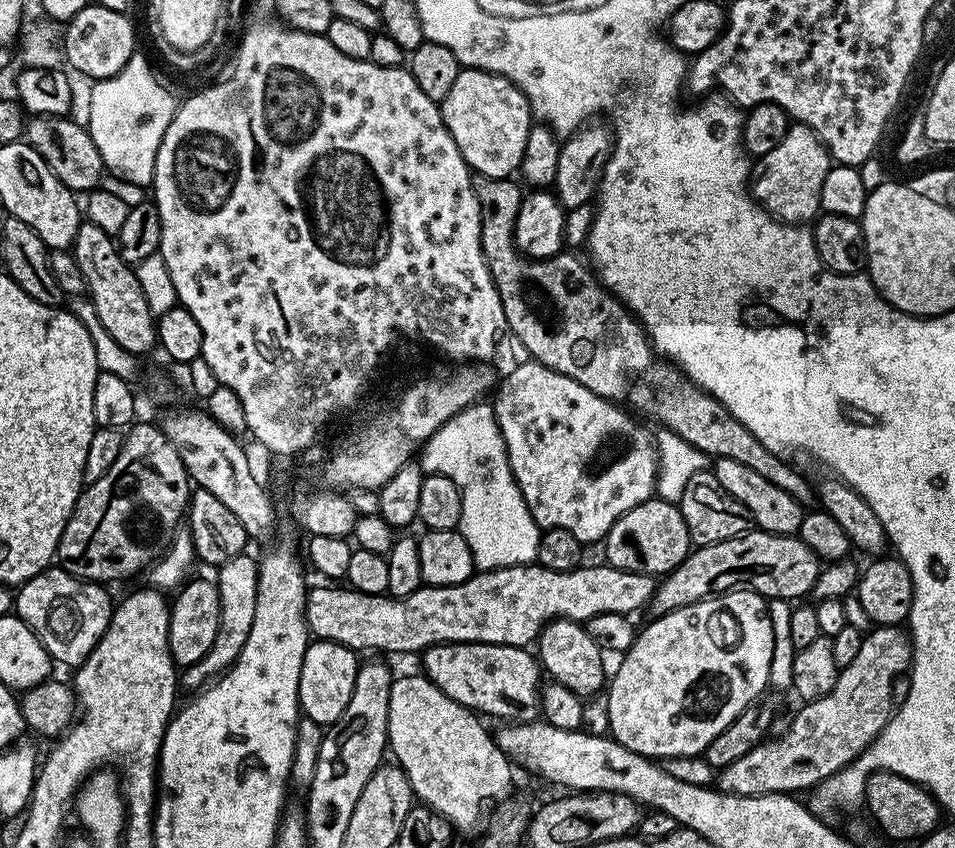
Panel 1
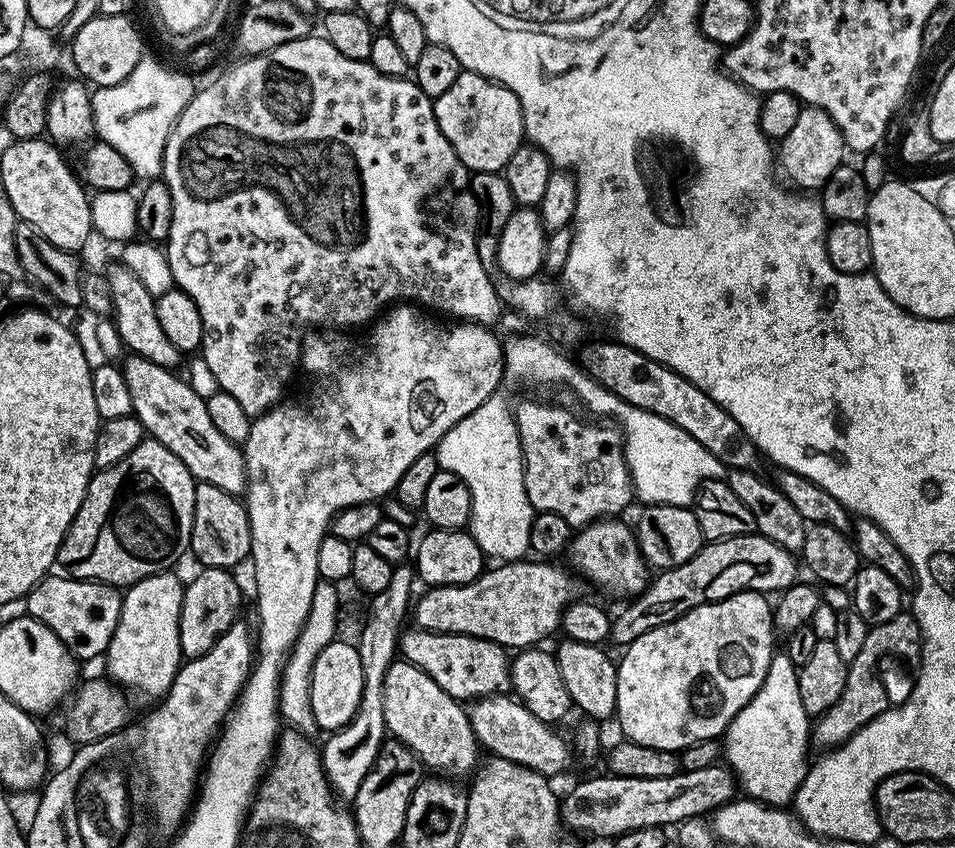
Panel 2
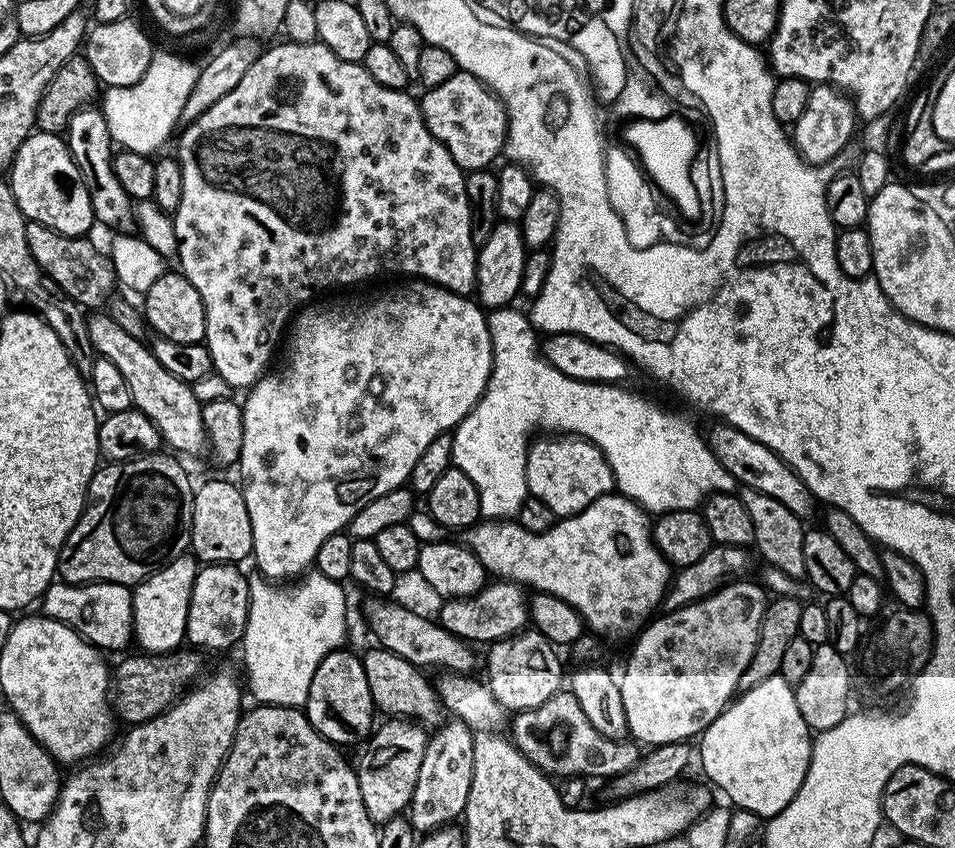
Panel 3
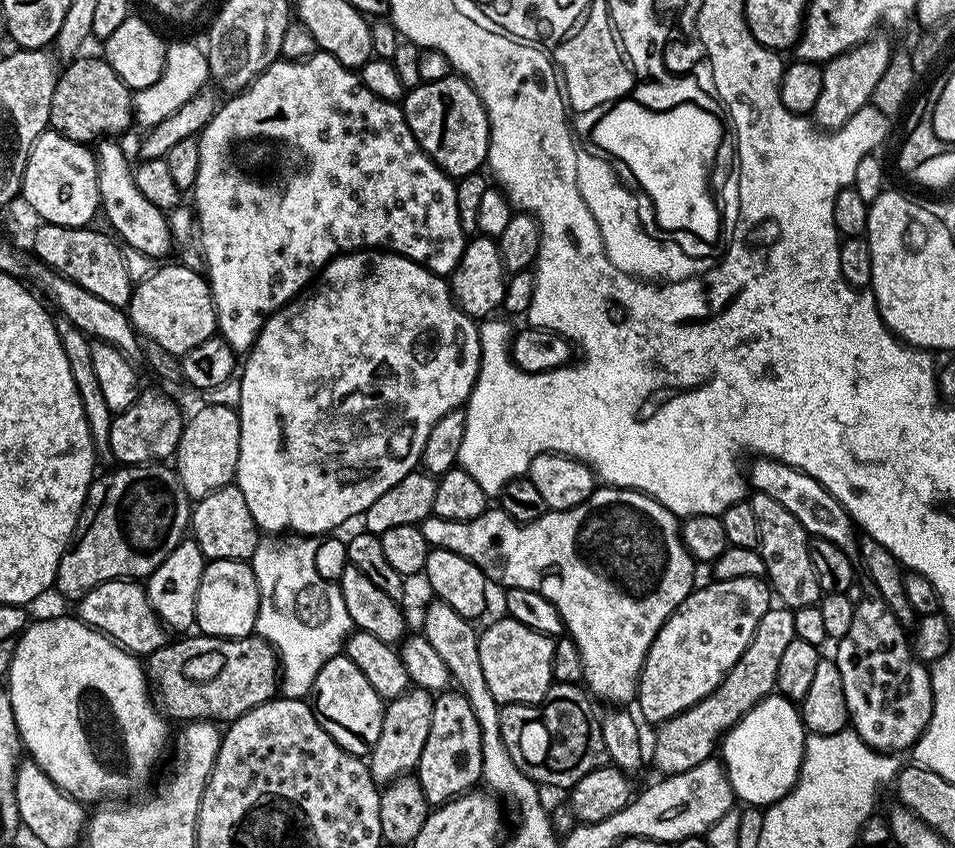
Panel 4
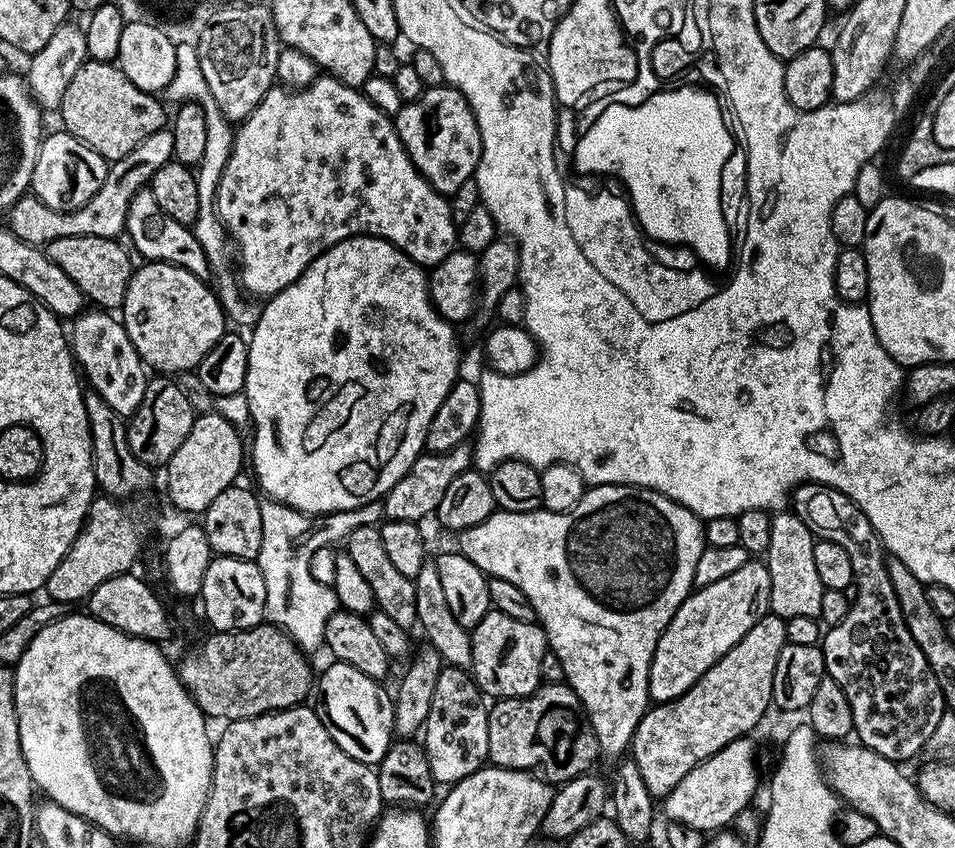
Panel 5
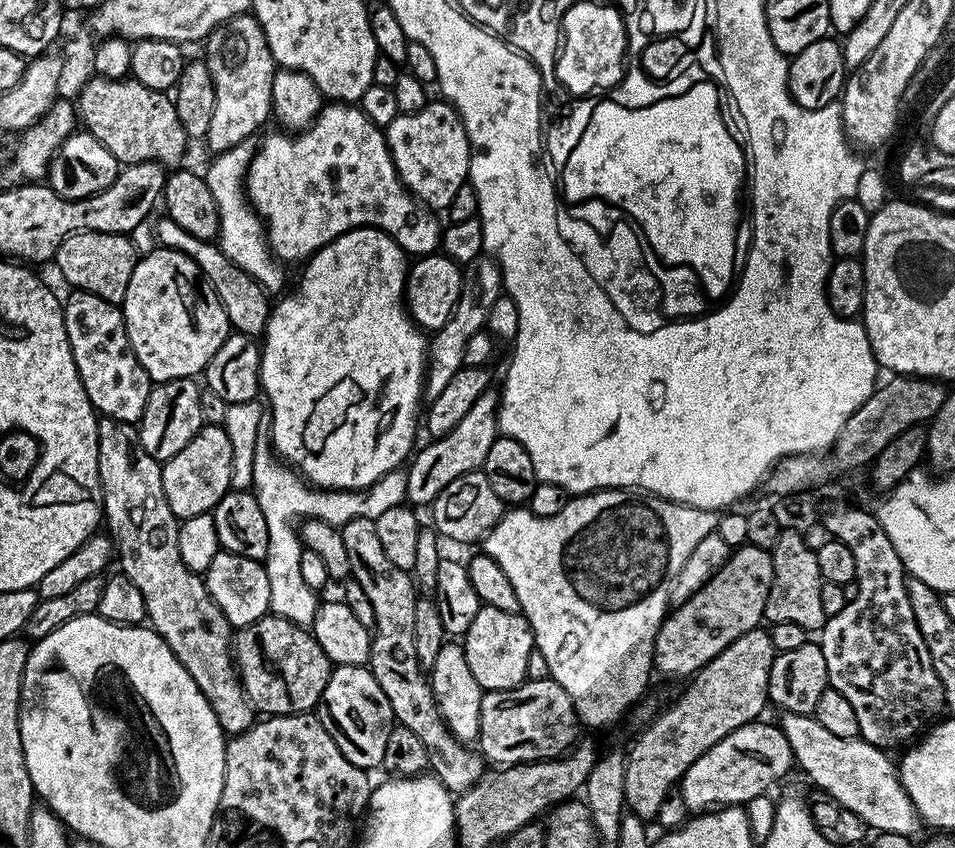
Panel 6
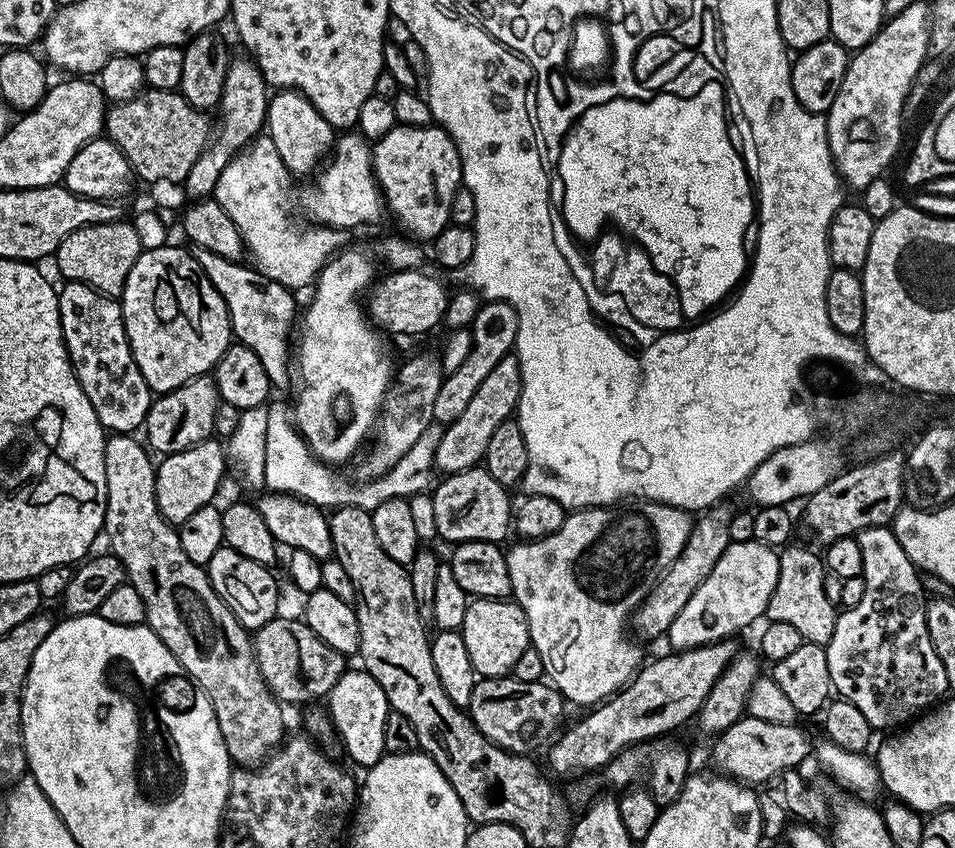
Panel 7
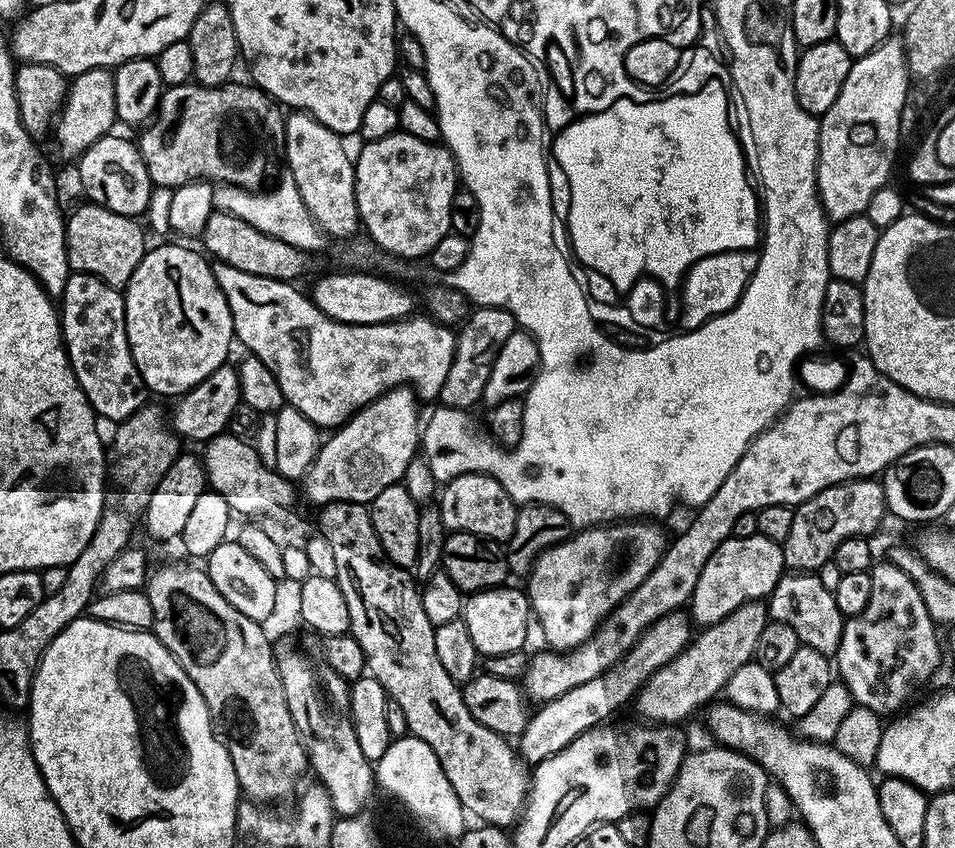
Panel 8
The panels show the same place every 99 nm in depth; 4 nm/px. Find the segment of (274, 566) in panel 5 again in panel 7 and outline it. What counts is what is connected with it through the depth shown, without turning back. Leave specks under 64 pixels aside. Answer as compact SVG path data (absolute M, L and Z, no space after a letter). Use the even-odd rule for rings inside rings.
M273 399L267 405L266 431L266 468L265 489L268 492L284 492L288 496L297 496L300 500L308 500L317 508L335 510L346 506L358 506L362 510L372 513L375 508L382 506L390 498L407 498L421 495L420 484L427 482L434 476L435 449L431 446L427 435L418 438L410 450L402 456L386 474L382 474L377 480L366 480L354 485L336 478L333 469L319 460L310 450L310 446L304 441L294 423L294 412L282 401Z

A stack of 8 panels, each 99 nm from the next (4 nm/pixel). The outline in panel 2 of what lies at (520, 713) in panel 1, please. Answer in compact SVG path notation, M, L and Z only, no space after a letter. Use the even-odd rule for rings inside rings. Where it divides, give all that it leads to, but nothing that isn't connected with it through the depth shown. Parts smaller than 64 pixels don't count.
M415 626L409 628L409 632L408 629L401 631L398 639L399 655L434 678L434 682L438 682L446 694L461 702L475 702L484 696L509 691L510 656L502 645L473 636L428 632Z

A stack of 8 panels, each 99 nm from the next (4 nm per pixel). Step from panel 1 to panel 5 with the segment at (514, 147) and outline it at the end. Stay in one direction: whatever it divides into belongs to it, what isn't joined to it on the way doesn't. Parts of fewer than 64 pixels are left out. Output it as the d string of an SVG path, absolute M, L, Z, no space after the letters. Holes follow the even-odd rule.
M425 88L417 100L404 103L394 117L396 133L416 169L442 195L451 197L462 182L473 179L480 161L478 122L457 88Z

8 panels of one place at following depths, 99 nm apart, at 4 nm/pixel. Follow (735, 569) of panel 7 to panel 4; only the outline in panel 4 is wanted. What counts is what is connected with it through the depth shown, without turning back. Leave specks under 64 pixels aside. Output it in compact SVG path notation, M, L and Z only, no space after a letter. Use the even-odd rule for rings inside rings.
M734 578L733 580L713 579L705 588L697 587L670 614L670 618L658 630L654 642L644 659L644 669L636 689L635 703L640 704L639 715L659 726L665 720L682 714L690 706L702 702L726 678L730 669L742 658L746 646L756 633L758 622L770 607L770 588L760 578Z

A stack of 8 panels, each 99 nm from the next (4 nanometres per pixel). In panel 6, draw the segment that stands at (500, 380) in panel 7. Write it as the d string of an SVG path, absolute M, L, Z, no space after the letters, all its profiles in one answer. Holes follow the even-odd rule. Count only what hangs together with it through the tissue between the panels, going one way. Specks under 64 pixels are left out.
M489 390L470 406L470 410L454 430L445 436L437 436L424 449L417 451L411 457L407 465L408 481L406 482L406 500L409 505L424 504L431 506L454 482L454 478L462 478L462 474L479 472L486 462L486 453L490 451L490 446L494 446L496 437L501 435L500 430L500 393L496 390Z

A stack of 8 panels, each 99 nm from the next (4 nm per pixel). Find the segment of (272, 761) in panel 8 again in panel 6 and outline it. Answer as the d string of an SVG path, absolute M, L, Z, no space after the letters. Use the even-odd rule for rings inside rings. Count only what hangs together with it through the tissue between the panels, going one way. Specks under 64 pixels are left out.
M107 418L100 420L98 426L98 474L100 475L100 495L102 497L102 520L108 524L108 532L116 543L116 552L120 555L119 571L134 586L146 602L148 611L146 620L174 650L178 662L186 666L190 678L198 686L198 690L210 702L214 714L225 734L245 732L251 728L258 713L248 701L248 695L240 684L240 678L234 663L234 629L222 614L220 607L208 595L208 585L201 573L191 572L182 562L182 554L178 554L178 530L180 524L176 515L170 510L170 502L166 502L166 490L162 490L162 464L140 445L140 434L135 424L118 422Z

